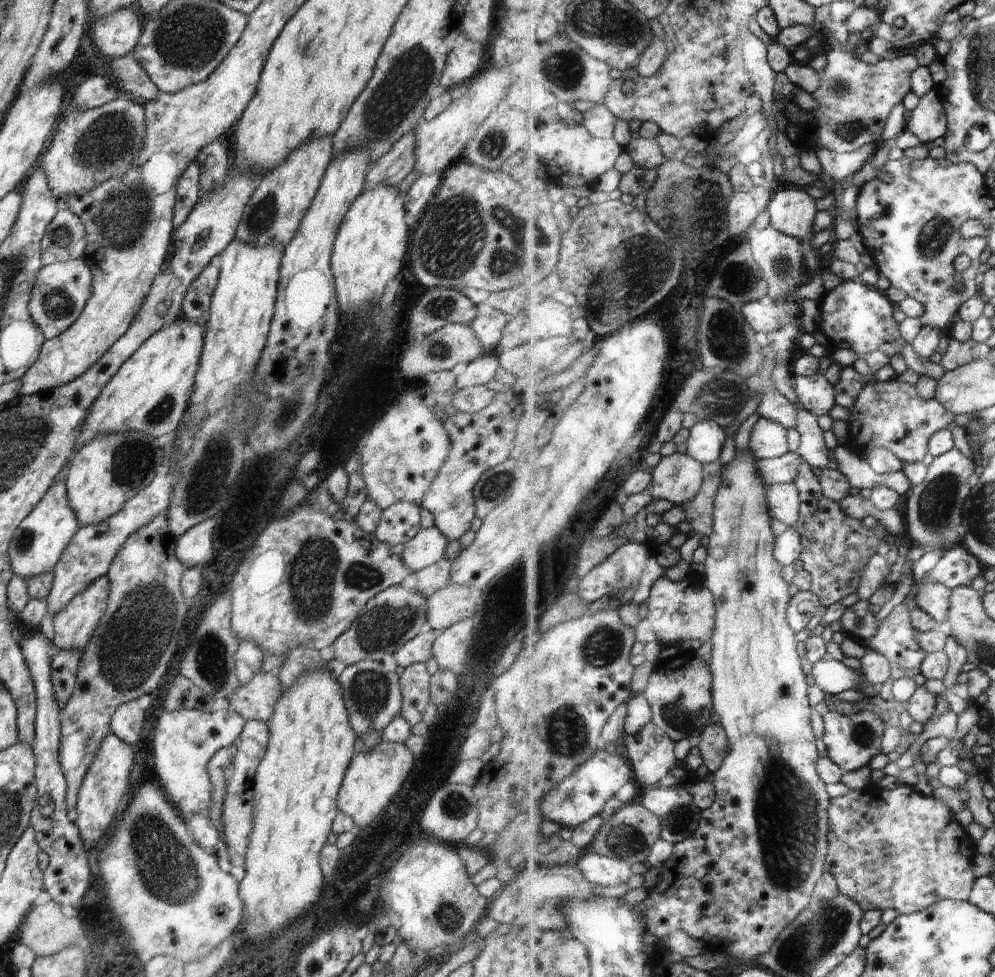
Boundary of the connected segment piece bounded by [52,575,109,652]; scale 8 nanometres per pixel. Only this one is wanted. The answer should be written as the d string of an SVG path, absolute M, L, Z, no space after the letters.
M107 575L93 580L84 592L77 594L53 618L56 648L65 651L84 650L92 638L109 599L109 580Z

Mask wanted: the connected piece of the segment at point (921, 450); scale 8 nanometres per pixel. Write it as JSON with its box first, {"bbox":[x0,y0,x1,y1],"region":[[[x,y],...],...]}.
{"bbox":[851,379,957,462],"region":[[[888,379],[865,385],[851,410],[852,447],[862,455],[866,450],[892,451],[902,462],[924,462],[930,452],[931,438],[942,429],[954,427],[957,414],[946,408],[937,398],[922,400],[915,384]]]}

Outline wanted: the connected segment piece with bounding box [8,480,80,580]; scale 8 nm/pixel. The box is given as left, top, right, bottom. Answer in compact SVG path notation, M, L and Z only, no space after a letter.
M64 480L54 482L42 497L42 500L29 512L20 526L13 532L10 546L8 547L9 561L14 575L27 578L43 575L52 571L60 560L64 549L72 540L72 537L80 524L75 512L68 504L67 486Z

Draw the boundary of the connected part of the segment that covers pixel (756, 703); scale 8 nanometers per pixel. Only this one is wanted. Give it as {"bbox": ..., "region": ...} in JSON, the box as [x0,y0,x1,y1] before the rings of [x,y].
{"bbox":[642,449,833,960],"region":[[[754,449],[738,458],[731,465],[722,466],[723,483],[716,497],[715,504],[715,527],[710,544],[708,547],[708,556],[705,560],[705,581],[712,589],[715,596],[717,606],[717,623],[713,636],[713,657],[711,660],[711,669],[714,675],[714,701],[715,712],[722,716],[724,726],[728,728],[730,740],[732,740],[732,748],[728,755],[728,760],[724,761],[724,768],[720,768],[720,772],[716,774],[716,788],[718,790],[718,798],[714,802],[714,806],[710,810],[704,810],[704,820],[700,826],[700,832],[696,832],[696,836],[683,840],[680,844],[675,845],[674,858],[672,858],[672,868],[676,872],[670,872],[668,878],[664,880],[664,888],[666,892],[652,892],[652,896],[642,904],[644,912],[646,912],[646,922],[648,928],[658,936],[664,938],[672,933],[683,932],[693,936],[694,938],[706,938],[710,940],[710,944],[716,946],[716,950],[736,950],[730,952],[734,956],[740,956],[744,960],[760,960],[762,956],[766,956],[772,946],[776,944],[776,940],[780,938],[780,934],[800,916],[800,912],[804,908],[808,908],[814,899],[813,895],[817,889],[817,884],[827,872],[827,860],[831,847],[831,816],[830,807],[833,803],[831,793],[828,792],[827,782],[819,773],[817,762],[820,756],[818,752],[818,744],[816,744],[816,733],[814,732],[813,713],[814,706],[811,704],[811,687],[806,680],[806,672],[802,668],[802,654],[800,654],[800,642],[796,640],[796,631],[792,628],[789,620],[789,608],[793,599],[790,592],[790,583],[786,582],[782,568],[784,565],[776,556],[775,546],[778,536],[774,534],[772,528],[772,519],[774,514],[770,506],[770,490],[773,486],[767,480],[767,476],[763,476],[763,466],[759,464],[760,458],[755,456]]]}

